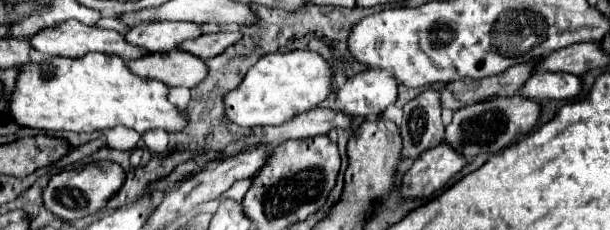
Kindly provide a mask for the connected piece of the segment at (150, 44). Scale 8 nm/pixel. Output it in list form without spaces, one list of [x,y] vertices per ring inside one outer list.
[[[149,22],[131,28],[125,40],[133,46],[145,48],[149,54],[167,52],[179,46],[179,42],[197,38],[201,28],[193,22]]]

